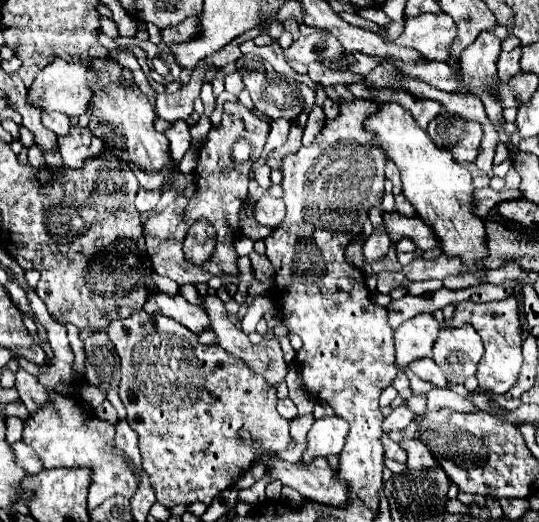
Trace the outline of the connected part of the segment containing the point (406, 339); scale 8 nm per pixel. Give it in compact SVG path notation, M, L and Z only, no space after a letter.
M417 314L409 322L395 328L395 364L407 368L417 358L431 358L431 348L437 340L439 324L431 314Z

